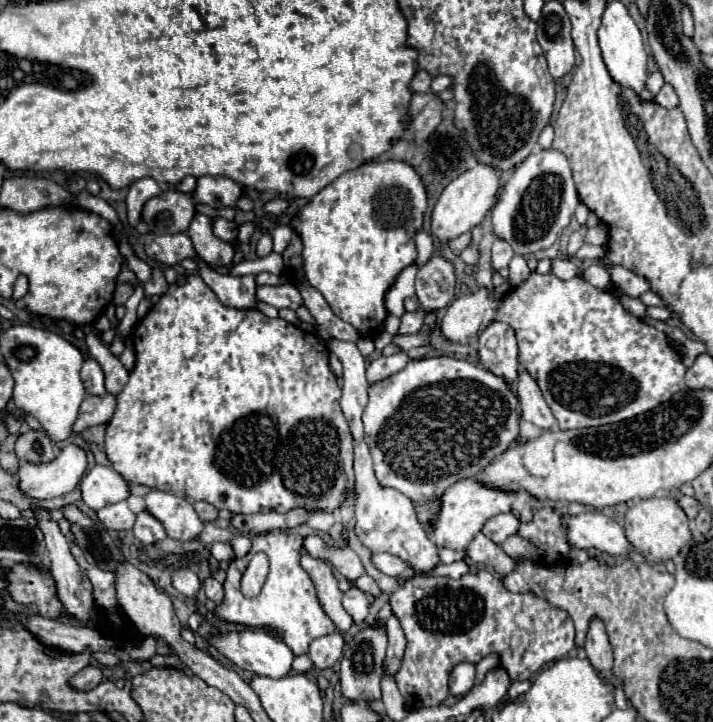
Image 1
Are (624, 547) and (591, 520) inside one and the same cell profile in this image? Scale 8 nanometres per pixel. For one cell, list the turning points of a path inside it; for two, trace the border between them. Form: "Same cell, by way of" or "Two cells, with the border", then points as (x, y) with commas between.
Same cell, by way of (612, 547)

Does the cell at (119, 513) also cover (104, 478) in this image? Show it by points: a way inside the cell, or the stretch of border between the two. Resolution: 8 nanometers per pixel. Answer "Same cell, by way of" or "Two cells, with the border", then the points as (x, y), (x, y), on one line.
Two cells, with the border (95, 512), (99, 511), (100, 509), (103, 509), (106, 505), (111, 505), (112, 503), (118, 503), (118, 501), (126, 500)

